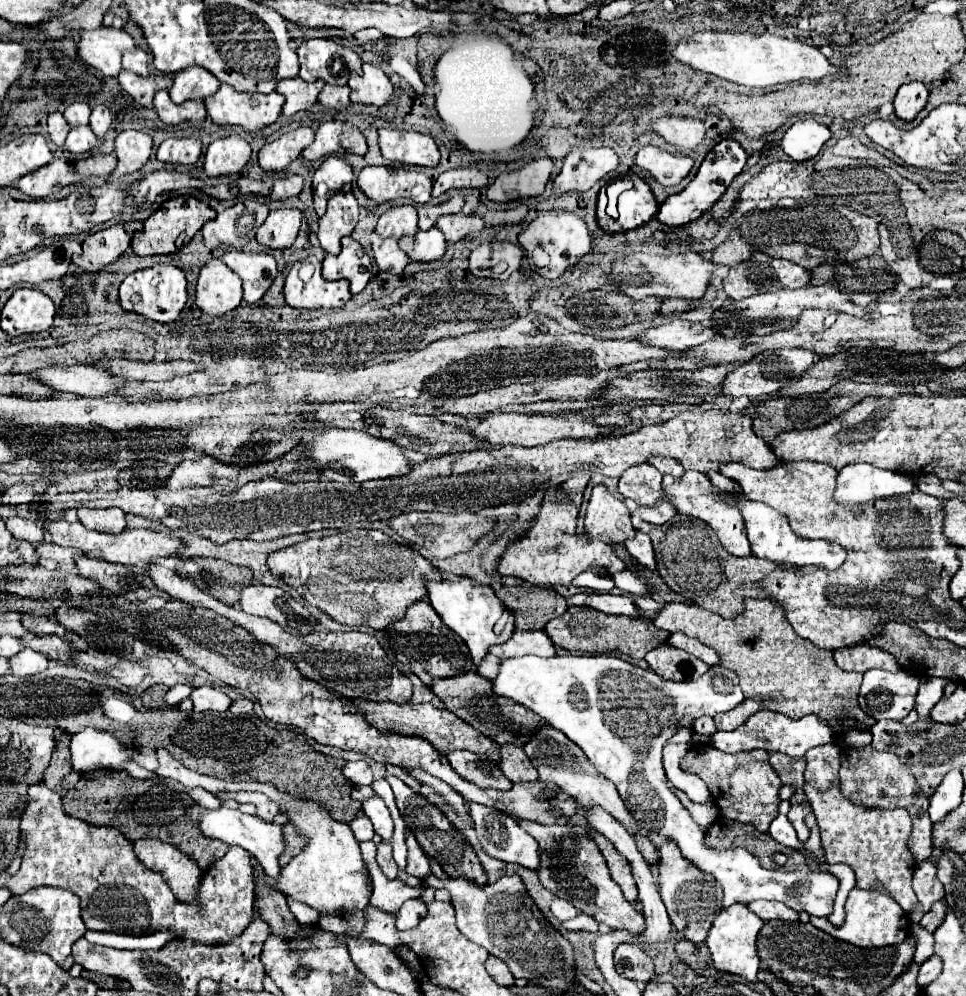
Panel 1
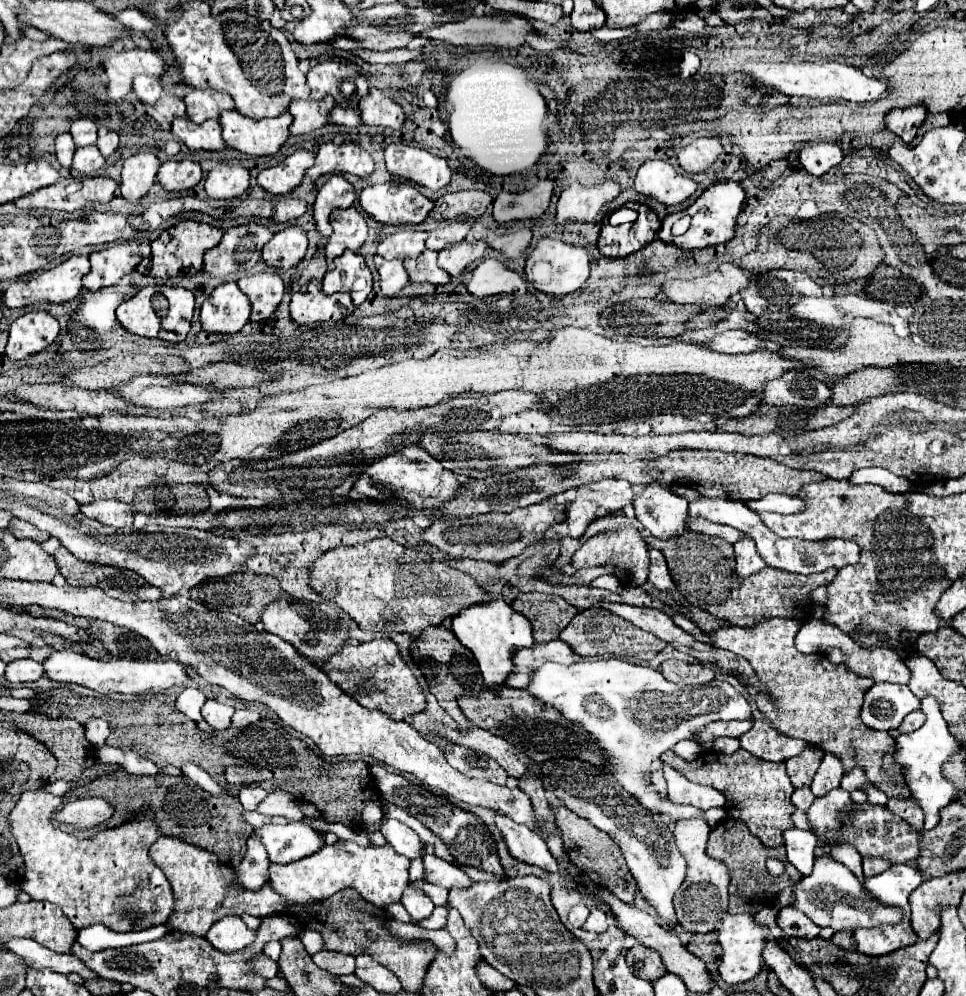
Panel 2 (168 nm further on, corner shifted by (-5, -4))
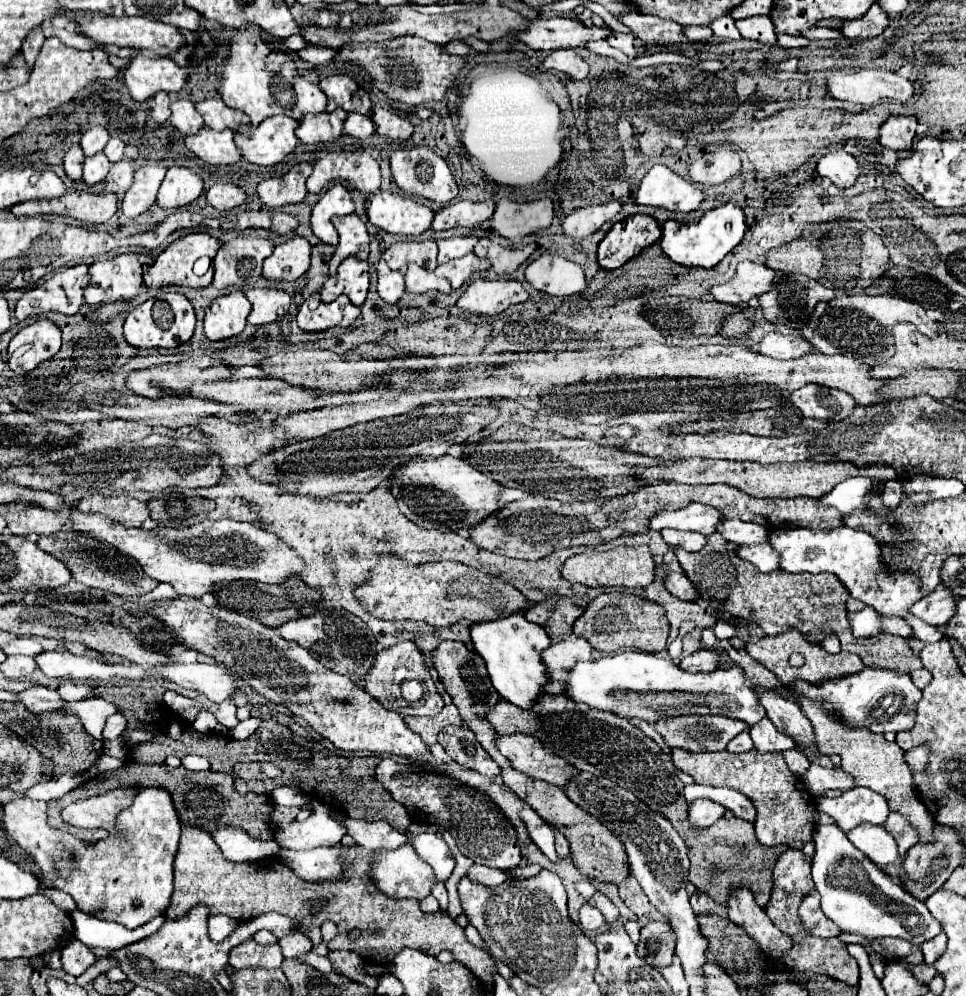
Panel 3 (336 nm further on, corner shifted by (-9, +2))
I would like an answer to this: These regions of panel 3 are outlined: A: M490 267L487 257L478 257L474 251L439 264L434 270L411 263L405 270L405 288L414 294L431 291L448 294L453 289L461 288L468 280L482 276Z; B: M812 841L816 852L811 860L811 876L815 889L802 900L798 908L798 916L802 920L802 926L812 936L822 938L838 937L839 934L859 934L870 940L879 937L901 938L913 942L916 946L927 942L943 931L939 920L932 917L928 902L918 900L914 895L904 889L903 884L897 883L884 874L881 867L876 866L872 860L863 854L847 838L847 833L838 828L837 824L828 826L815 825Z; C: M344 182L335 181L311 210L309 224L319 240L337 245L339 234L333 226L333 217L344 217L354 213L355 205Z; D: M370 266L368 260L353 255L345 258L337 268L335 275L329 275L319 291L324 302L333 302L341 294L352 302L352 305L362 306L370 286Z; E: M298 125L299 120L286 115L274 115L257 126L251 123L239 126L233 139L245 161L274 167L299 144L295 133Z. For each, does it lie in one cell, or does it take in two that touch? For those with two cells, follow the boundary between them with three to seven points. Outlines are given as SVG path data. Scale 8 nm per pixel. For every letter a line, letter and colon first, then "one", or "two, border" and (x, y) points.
A: two, border (434, 270), (436, 274), (443, 276), (449, 282), (452, 289)
B: two, border (813, 890), (819, 896), (819, 908), (821, 911), (841, 931)
C: one
D: one
E: one

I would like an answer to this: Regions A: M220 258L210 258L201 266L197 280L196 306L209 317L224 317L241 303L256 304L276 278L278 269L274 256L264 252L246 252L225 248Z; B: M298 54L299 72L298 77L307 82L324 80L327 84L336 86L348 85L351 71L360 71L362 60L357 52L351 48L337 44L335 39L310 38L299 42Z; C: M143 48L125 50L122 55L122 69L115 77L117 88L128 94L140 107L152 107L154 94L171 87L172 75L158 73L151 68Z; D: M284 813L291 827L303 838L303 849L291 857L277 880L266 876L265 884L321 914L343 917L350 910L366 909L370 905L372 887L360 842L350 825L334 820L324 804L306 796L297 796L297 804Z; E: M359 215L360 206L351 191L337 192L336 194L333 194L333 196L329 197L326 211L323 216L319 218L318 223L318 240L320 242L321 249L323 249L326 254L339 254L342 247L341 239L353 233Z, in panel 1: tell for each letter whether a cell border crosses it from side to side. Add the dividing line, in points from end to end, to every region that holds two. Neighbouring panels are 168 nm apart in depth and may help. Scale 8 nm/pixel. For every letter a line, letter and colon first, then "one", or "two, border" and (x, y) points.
A: two, border (220, 257), (241, 281), (241, 299), (243, 301)
B: one
C: two, border (122, 69), (130, 69), (140, 75), (149, 75), (153, 70)
D: one
E: one

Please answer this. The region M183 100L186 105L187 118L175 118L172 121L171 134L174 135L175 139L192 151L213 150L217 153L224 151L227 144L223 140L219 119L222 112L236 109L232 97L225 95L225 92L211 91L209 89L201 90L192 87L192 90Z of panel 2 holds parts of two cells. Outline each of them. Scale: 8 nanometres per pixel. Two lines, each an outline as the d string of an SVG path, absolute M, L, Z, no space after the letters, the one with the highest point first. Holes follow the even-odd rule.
M192 87L183 100L188 119L199 125L207 123L207 120L219 121L222 112L236 109L231 96L209 89Z
M175 118L172 121L171 134L175 139L186 145L189 150L213 150L222 152L227 147L222 136L222 127L219 121L207 120L205 124L195 124L187 118Z

